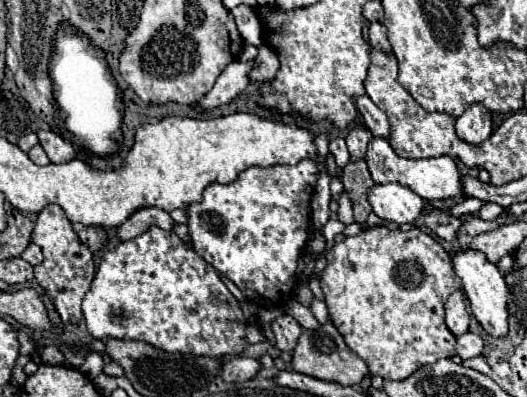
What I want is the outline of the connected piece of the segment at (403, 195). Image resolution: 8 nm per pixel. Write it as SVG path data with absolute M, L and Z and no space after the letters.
M398 183L374 185L368 193L368 201L380 219L394 223L414 223L424 209L424 201Z

